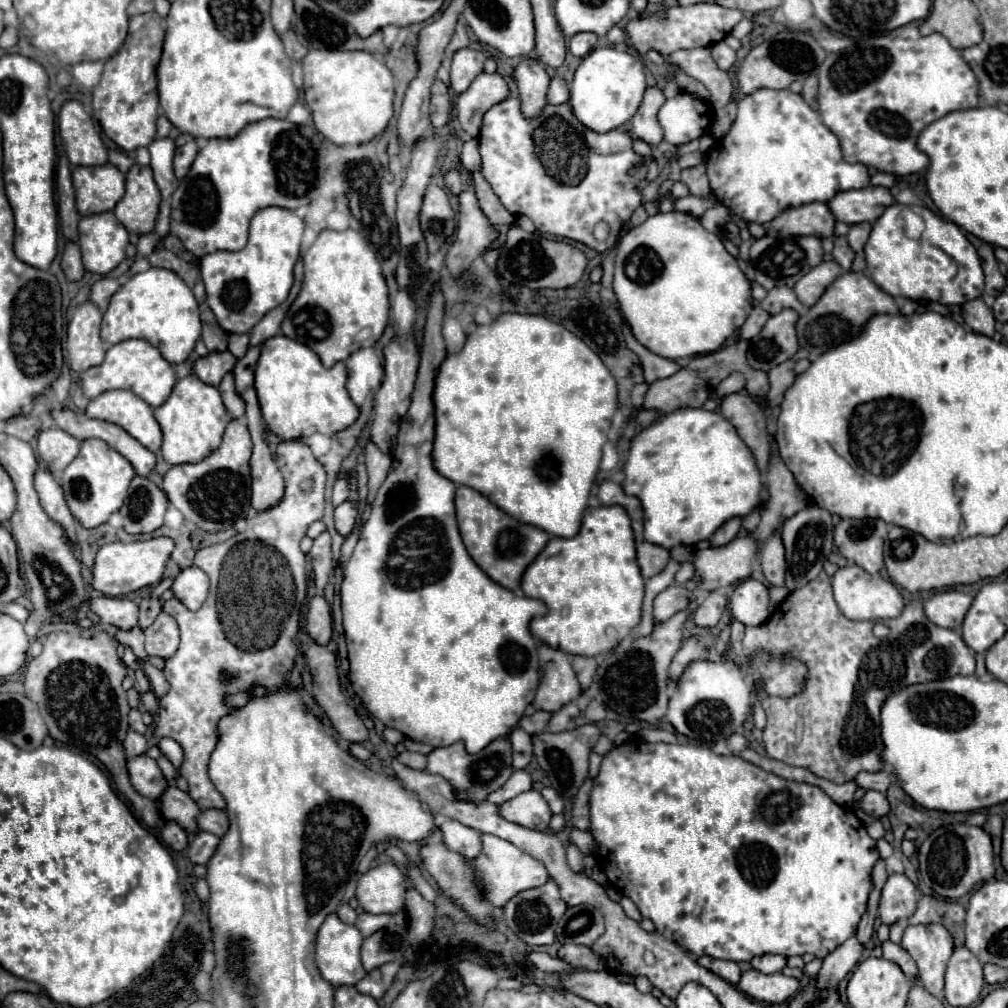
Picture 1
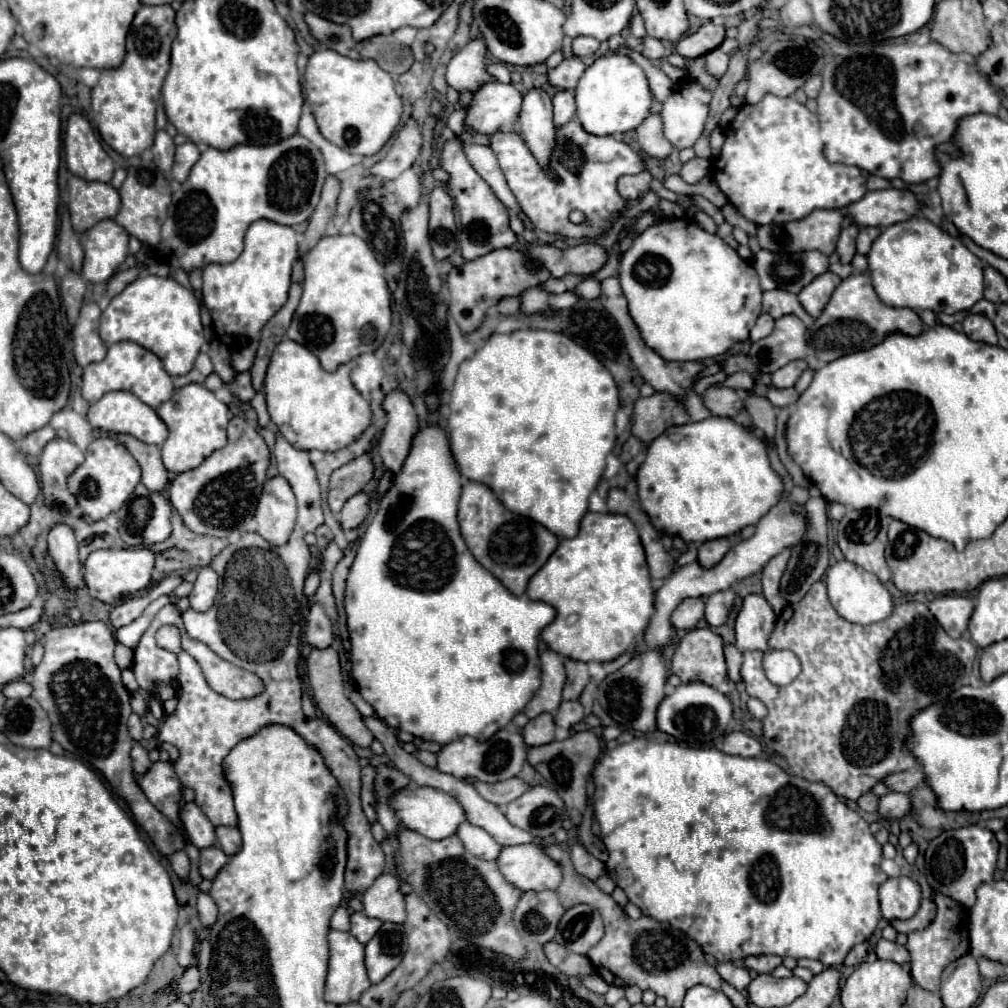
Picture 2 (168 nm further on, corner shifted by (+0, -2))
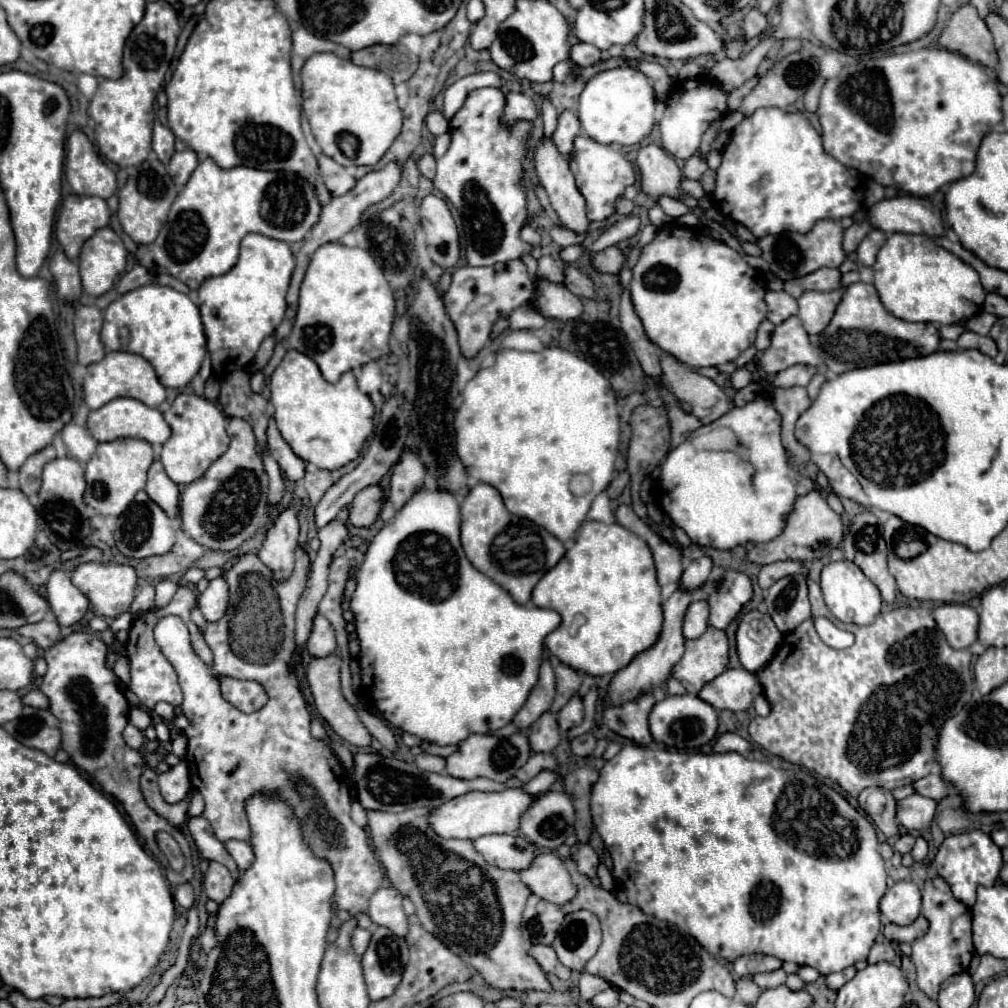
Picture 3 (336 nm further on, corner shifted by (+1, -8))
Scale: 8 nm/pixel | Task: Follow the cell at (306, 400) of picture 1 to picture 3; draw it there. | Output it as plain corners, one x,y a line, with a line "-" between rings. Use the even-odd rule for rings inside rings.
288,349
272,373
268,387
272,393
270,401
276,409
276,425
300,459
332,471
360,455
366,437
374,429
374,405
370,397
358,389
350,371
344,373
338,383
328,383
310,357

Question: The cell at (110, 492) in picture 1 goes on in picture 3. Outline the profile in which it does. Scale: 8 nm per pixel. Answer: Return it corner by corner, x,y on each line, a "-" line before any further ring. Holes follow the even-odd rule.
116,439
98,443
94,455
86,463
84,503
102,515
120,515
134,501
134,495
146,485
146,471
154,461
152,445
142,439

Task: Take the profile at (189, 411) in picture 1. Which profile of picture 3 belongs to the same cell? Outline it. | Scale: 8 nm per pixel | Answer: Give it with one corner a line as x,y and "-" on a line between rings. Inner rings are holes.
180,393
174,399
172,407
164,413
164,419
172,427
172,437
162,445
160,461
164,465
166,475
178,485
188,485
194,479
202,477
204,471
228,449
228,417
214,401
208,401
202,395

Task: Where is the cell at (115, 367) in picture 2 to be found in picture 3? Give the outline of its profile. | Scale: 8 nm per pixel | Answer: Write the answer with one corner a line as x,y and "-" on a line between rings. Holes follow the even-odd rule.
112,351
102,361
88,365
84,379
84,401
90,409
98,409
116,397
132,397
148,407
160,407
166,401
166,387
158,381
154,367
140,355
128,351

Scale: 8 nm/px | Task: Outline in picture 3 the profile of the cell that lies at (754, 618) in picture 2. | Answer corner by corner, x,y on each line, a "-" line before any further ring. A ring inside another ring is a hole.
756,609
748,611
736,631
736,649
744,669
758,671
782,643
782,633
774,627
770,615

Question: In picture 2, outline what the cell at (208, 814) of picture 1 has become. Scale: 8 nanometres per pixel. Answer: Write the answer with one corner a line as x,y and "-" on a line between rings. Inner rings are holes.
217,827
217,843
221,845
221,849
231,857
239,851
241,847
241,833
237,827

